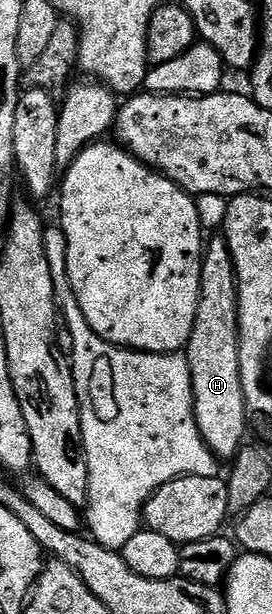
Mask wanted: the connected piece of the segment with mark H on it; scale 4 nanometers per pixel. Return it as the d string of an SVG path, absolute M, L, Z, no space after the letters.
M226 237L212 238L215 239L206 243L203 252L197 316L185 347L185 357L193 380L197 428L216 458L231 460L245 445L243 437L249 434L245 392L241 388L239 281Z

